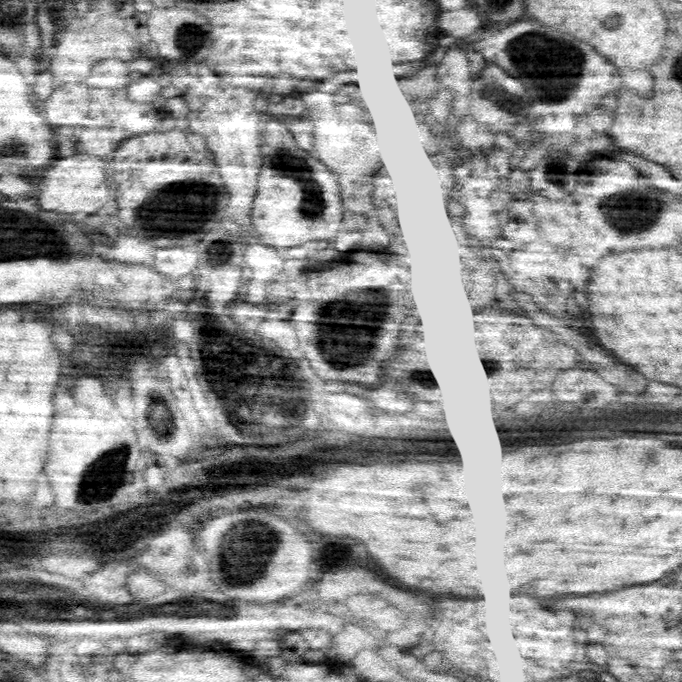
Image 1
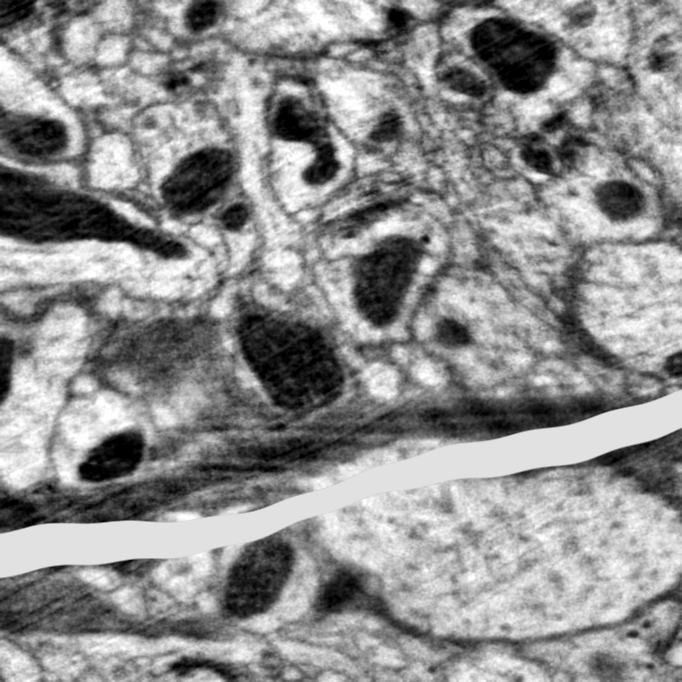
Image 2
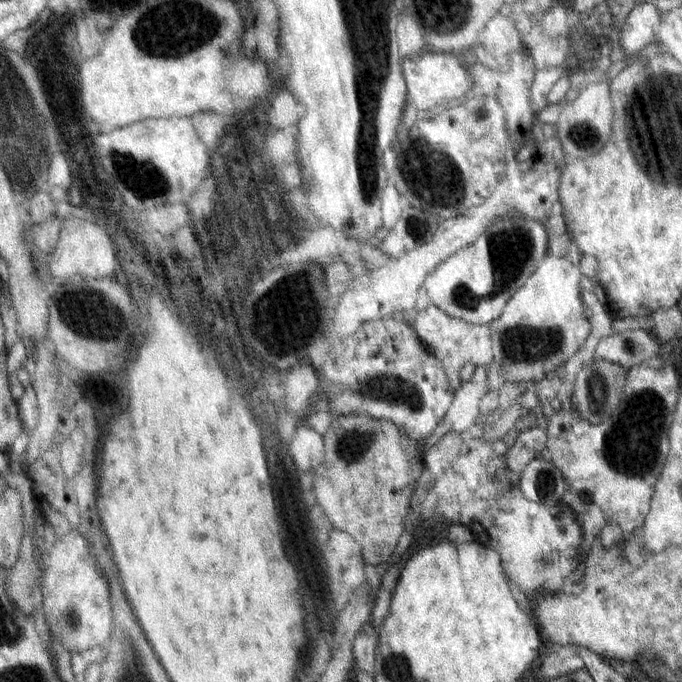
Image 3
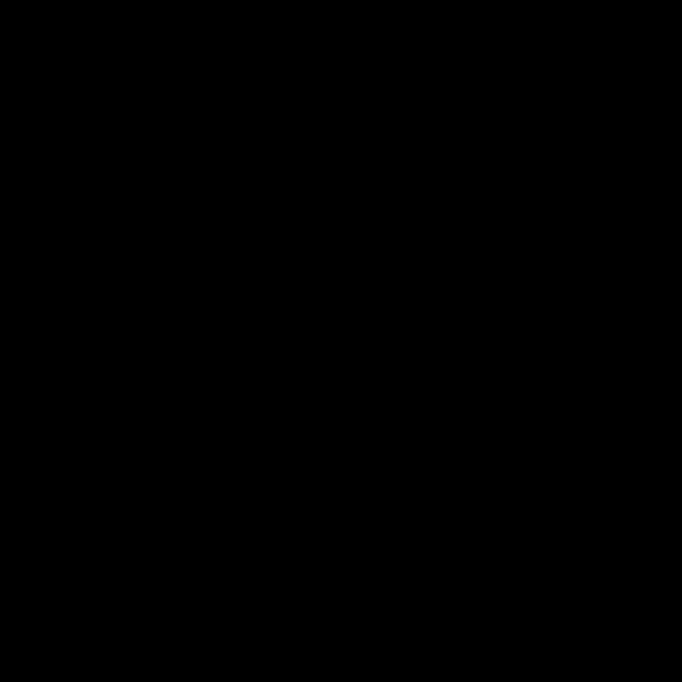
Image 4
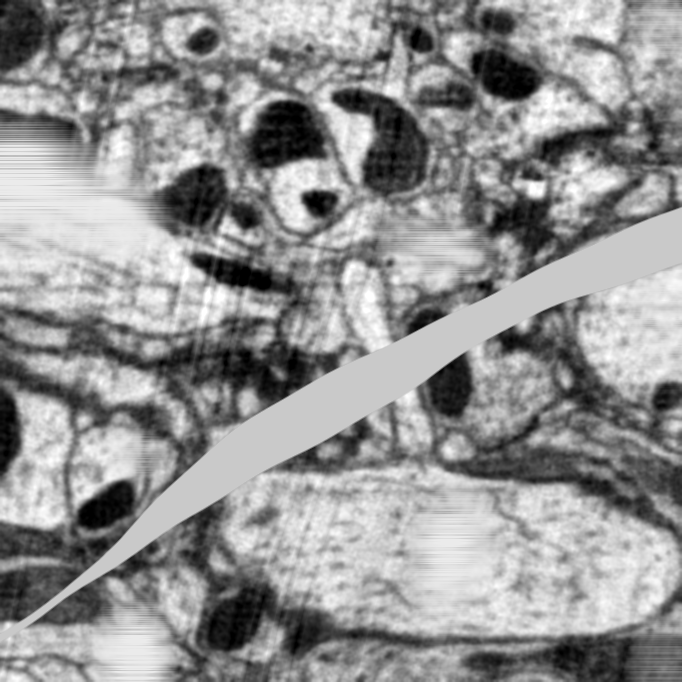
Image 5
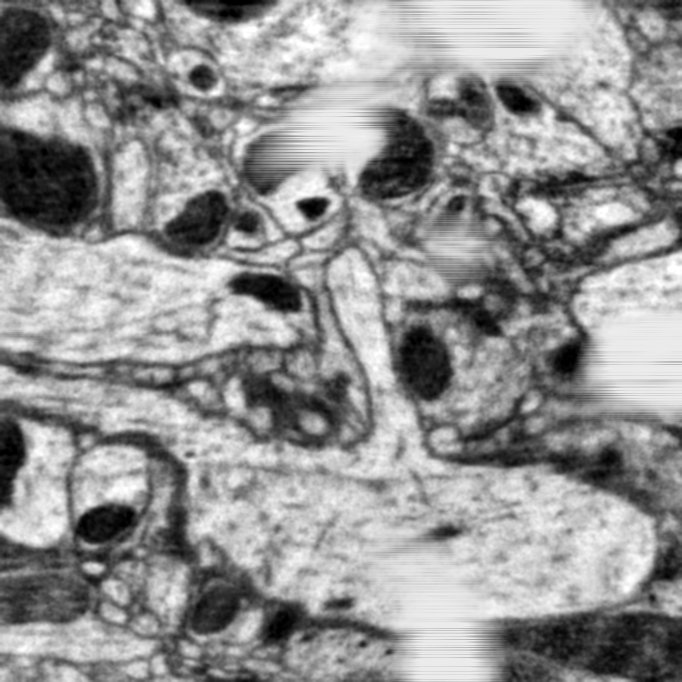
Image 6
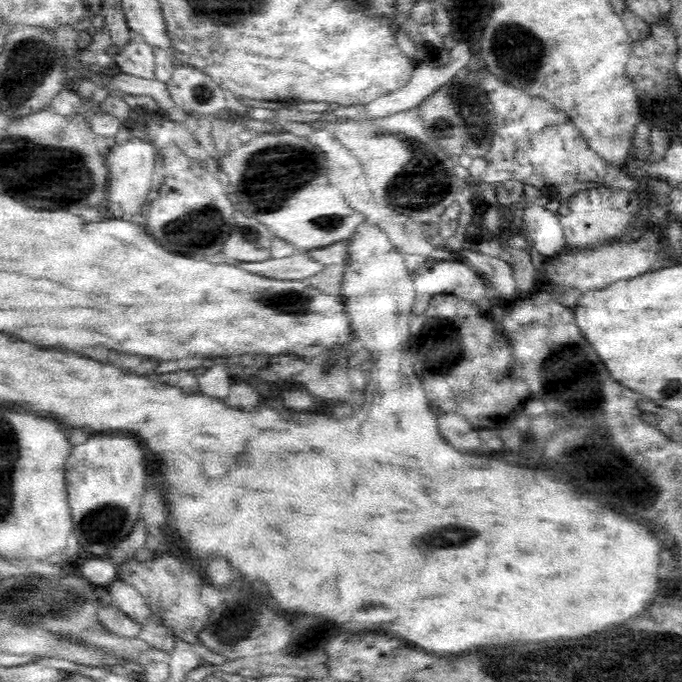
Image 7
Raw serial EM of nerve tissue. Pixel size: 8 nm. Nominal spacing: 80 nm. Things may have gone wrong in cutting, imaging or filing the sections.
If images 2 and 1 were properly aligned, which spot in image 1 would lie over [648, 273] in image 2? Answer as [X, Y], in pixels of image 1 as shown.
[658, 283]

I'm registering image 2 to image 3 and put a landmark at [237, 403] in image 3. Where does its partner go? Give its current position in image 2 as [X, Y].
[373, 444]

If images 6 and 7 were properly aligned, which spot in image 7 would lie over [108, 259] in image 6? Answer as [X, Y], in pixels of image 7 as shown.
[101, 237]

